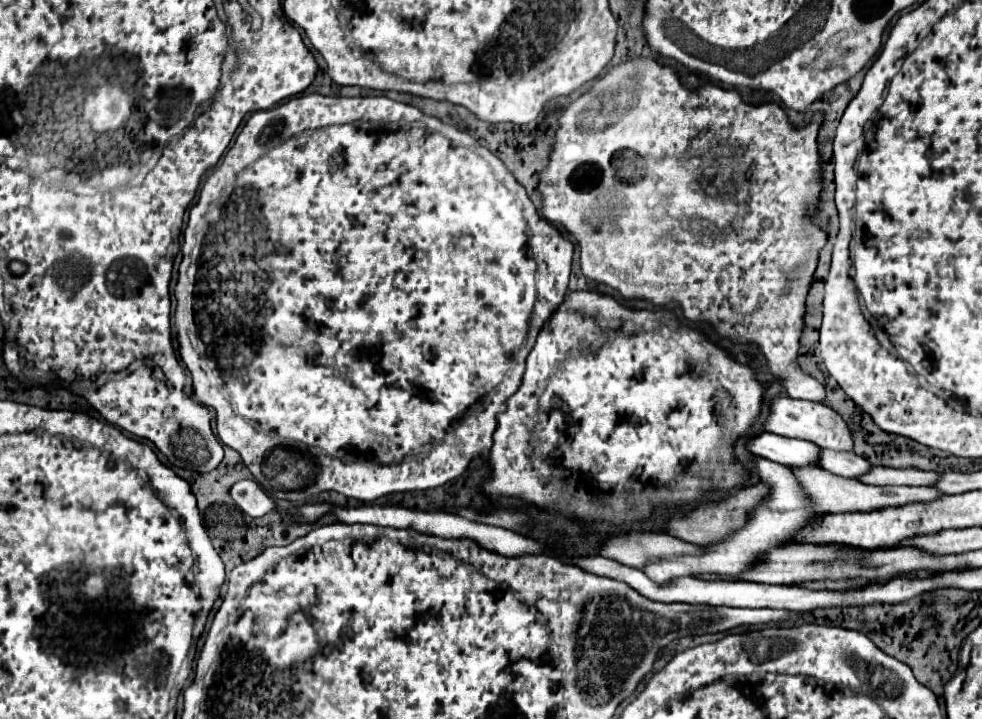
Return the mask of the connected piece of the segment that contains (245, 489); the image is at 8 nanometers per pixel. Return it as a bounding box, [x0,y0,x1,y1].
[231,479,275,517]

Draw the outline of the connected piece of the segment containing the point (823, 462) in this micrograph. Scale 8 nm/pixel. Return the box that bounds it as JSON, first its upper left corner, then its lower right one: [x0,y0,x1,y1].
[817,449,869,477]

